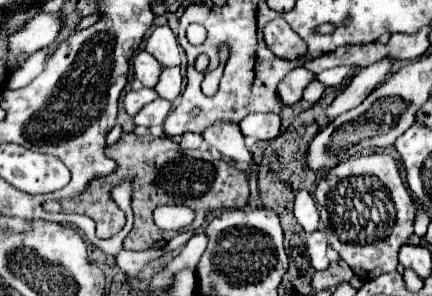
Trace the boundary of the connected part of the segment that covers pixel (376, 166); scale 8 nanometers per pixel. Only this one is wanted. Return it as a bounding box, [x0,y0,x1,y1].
[316,152,416,280]

